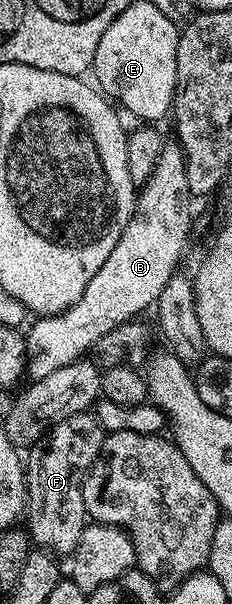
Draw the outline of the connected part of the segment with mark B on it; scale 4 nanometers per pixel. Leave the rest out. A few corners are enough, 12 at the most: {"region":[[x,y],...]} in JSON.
{"region":[[166,145],[83,297],[25,335],[30,380],[154,306],[195,227]]}

